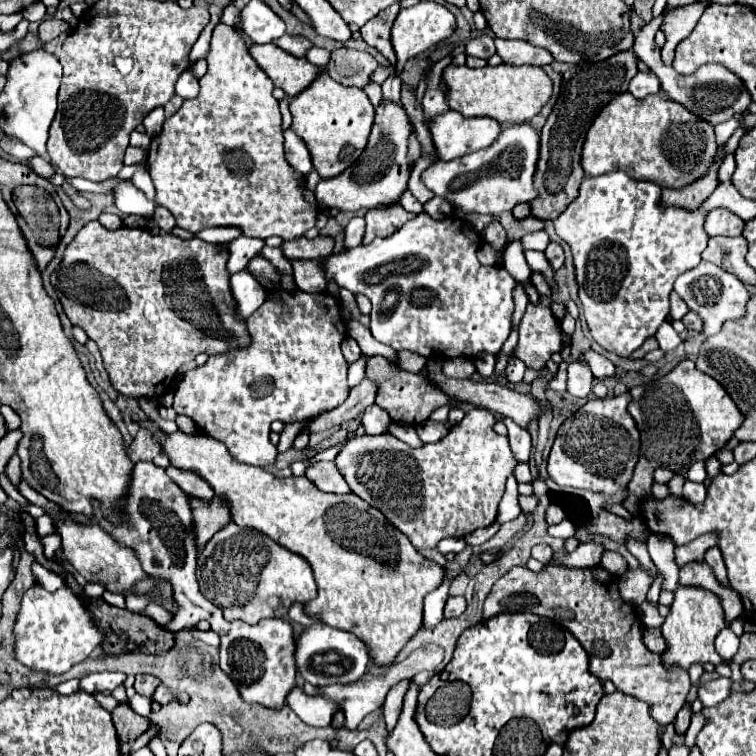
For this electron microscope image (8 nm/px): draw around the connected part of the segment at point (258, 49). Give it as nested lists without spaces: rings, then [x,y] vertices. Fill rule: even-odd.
[[[253,44],[249,54],[255,62],[259,62],[259,68],[273,80],[273,84],[287,96],[295,96],[305,90],[305,86],[309,86],[321,70],[309,64],[307,58],[295,58],[275,44]]]

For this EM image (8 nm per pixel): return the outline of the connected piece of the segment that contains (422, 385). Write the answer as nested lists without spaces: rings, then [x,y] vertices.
[[[371,356],[367,360],[367,378],[377,382],[377,398],[375,404],[381,406],[385,412],[389,412],[389,416],[393,418],[393,422],[399,424],[407,424],[407,426],[419,426],[421,422],[425,422],[431,412],[435,408],[441,406],[459,406],[461,402],[457,402],[455,398],[449,398],[449,394],[443,394],[441,388],[435,388],[429,380],[421,378],[419,374],[401,370],[399,366],[395,366],[393,362],[389,362],[383,356]]]

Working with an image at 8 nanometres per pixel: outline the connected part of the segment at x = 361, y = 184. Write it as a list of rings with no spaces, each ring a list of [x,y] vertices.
[[[381,102],[375,110],[375,124],[369,136],[369,144],[363,150],[361,158],[349,166],[343,174],[327,180],[319,180],[315,186],[317,202],[337,208],[357,212],[359,208],[377,208],[389,206],[399,200],[407,188],[409,162],[407,162],[407,138],[411,134],[411,122],[401,104]]]

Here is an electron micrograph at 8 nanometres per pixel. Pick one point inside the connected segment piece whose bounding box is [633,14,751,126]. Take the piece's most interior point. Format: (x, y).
(714, 93)

